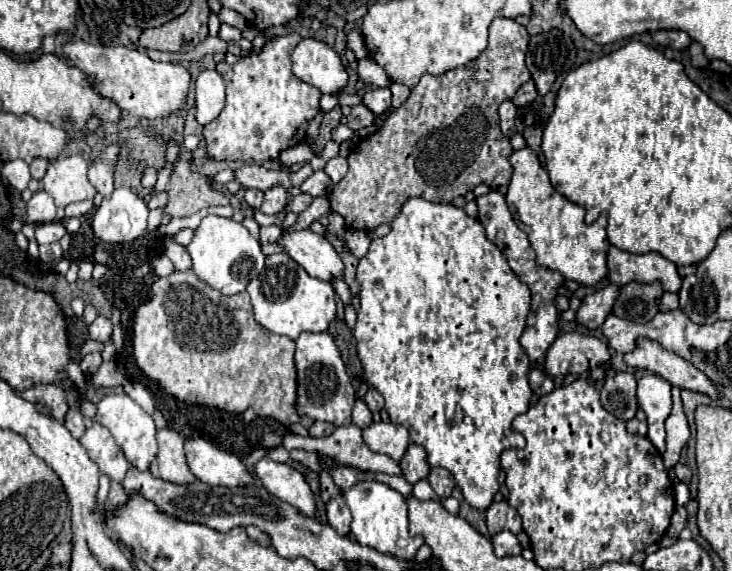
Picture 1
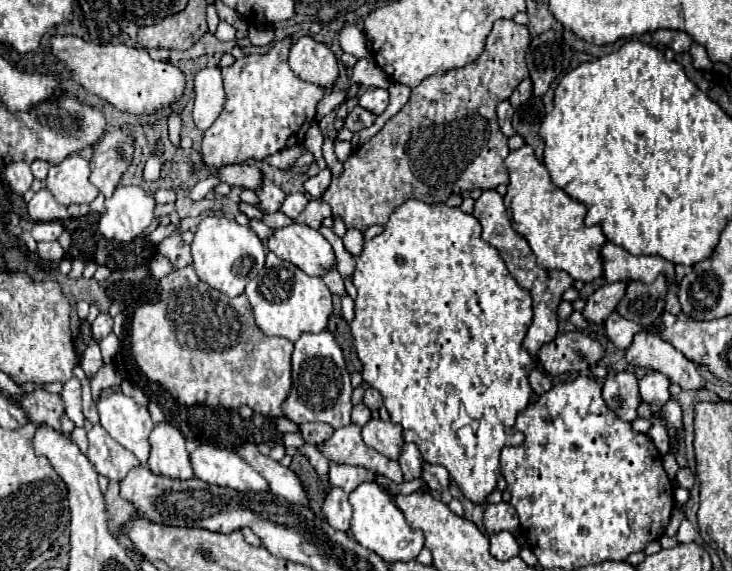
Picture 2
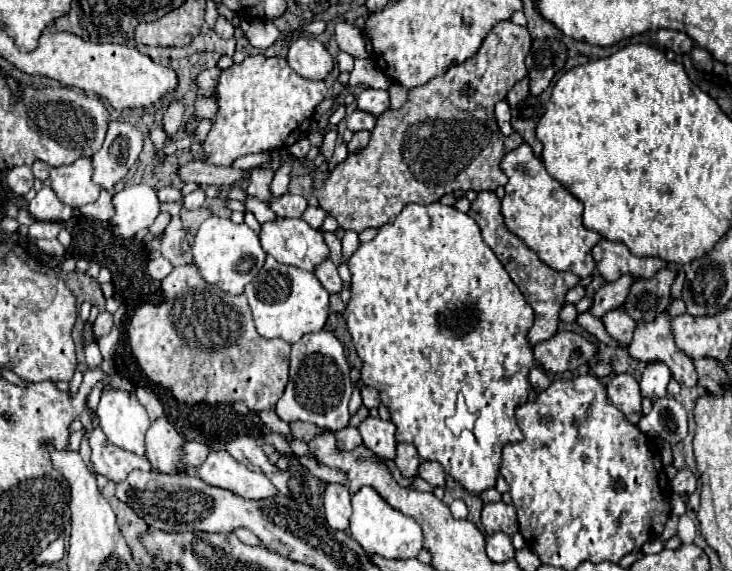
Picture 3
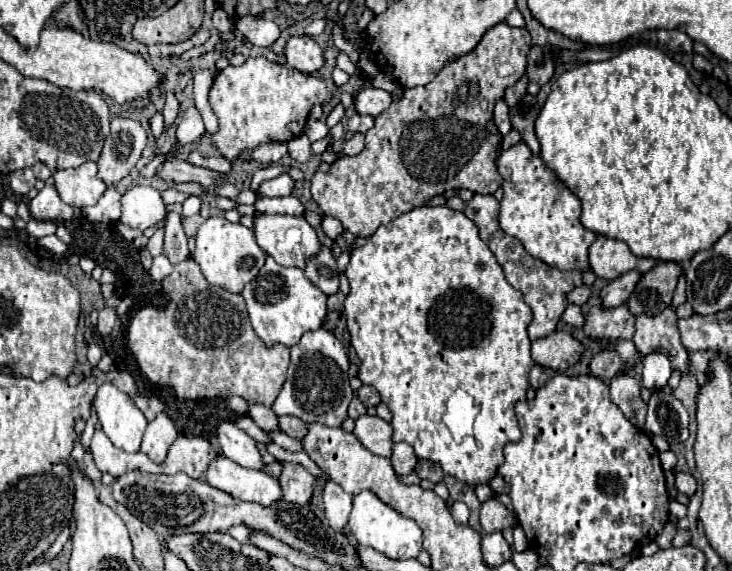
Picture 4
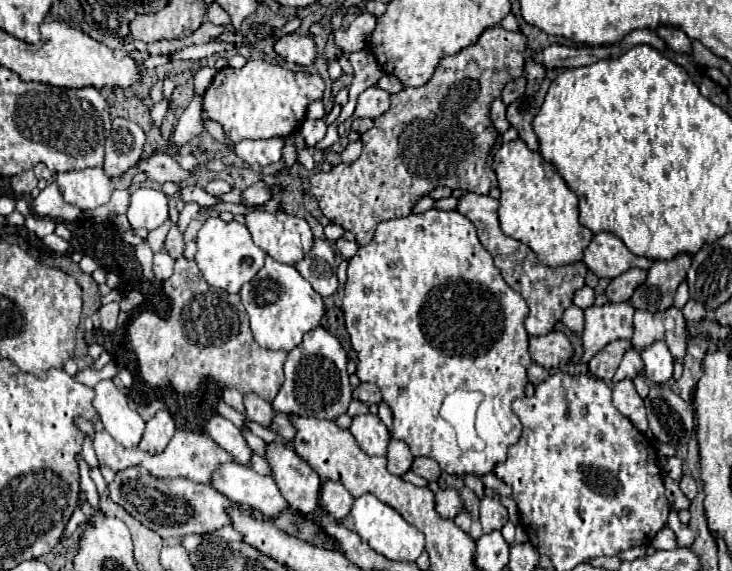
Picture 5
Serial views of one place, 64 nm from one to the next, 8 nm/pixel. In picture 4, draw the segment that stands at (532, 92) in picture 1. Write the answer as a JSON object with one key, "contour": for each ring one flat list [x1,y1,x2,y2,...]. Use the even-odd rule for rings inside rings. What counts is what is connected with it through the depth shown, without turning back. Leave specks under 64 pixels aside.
{"contour":[[522,76,514,86,510,86,510,88,506,90,504,102,506,102,508,106,514,106,514,104,516,104,524,94,526,94,526,88,528,88,528,78]]}

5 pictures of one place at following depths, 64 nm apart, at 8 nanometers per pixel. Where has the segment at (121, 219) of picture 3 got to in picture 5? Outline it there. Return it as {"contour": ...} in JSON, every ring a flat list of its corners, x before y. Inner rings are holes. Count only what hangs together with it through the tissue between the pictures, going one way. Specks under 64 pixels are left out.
{"contour":[[154,188,134,190,130,194,126,218,132,228,158,228,168,220,168,196]]}

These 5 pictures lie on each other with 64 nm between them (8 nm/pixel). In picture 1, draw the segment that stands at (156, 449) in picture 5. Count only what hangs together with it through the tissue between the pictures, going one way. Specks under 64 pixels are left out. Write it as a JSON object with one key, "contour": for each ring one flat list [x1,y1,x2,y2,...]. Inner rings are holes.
{"contour":[[158,430,158,456,150,466,150,474,172,482,172,484,190,484,196,478,192,476,186,456,184,456,184,438,176,430]]}

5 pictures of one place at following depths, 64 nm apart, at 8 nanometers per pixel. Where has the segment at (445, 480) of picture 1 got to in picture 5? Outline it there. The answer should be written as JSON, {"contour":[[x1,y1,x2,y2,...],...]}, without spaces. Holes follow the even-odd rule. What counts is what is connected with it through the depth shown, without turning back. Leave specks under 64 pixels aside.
{"contour":[[416,458,412,464,412,472,428,482,440,478,440,466,432,458]]}

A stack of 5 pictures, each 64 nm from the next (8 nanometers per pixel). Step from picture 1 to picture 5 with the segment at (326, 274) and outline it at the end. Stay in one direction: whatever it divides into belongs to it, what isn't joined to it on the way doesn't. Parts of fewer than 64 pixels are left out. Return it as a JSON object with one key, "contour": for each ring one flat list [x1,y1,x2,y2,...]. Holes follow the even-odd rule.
{"contour":[[254,210,246,216,246,226,256,246,282,264,296,264,312,248,312,230,304,218,286,212]]}

